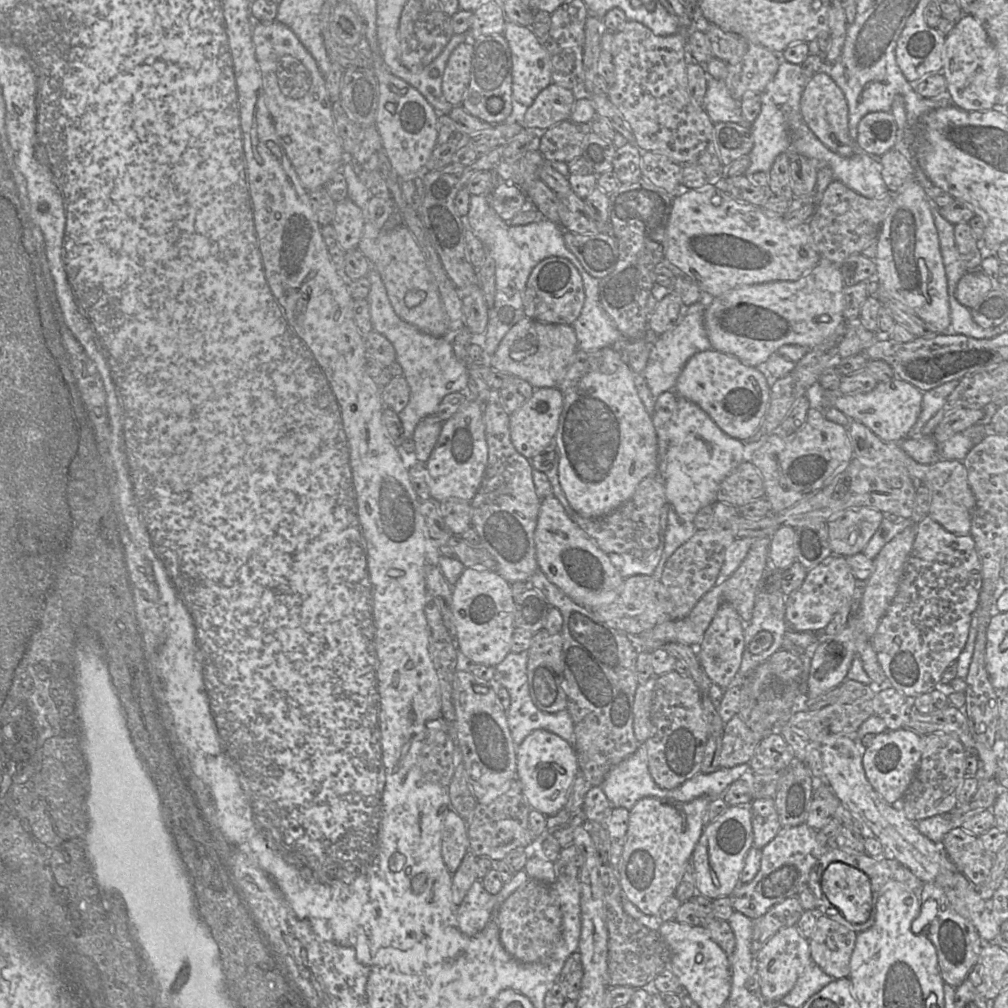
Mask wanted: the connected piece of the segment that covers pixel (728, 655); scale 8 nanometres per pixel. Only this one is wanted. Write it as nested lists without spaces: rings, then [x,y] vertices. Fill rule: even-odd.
[[[723,603],[706,629],[701,643],[696,647],[697,657],[704,673],[724,690],[732,684],[740,668],[744,651],[744,625],[733,606]]]

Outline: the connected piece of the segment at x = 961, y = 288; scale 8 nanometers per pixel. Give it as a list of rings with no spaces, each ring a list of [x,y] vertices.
[[[967,271],[957,284],[956,299],[963,306],[972,309],[993,289],[992,281],[983,271]]]

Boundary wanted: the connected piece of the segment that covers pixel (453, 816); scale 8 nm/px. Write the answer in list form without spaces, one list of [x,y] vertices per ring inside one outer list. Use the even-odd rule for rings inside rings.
[[[451,808],[443,821],[441,856],[448,871],[453,875],[469,851],[468,825]]]

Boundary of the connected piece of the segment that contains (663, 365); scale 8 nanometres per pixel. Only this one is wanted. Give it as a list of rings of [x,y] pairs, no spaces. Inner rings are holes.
[[[701,299],[689,307],[684,307],[683,315],[678,323],[672,329],[660,335],[652,344],[642,376],[655,398],[663,392],[674,390],[683,367],[694,354],[712,349],[704,326],[706,305],[707,301]]]

